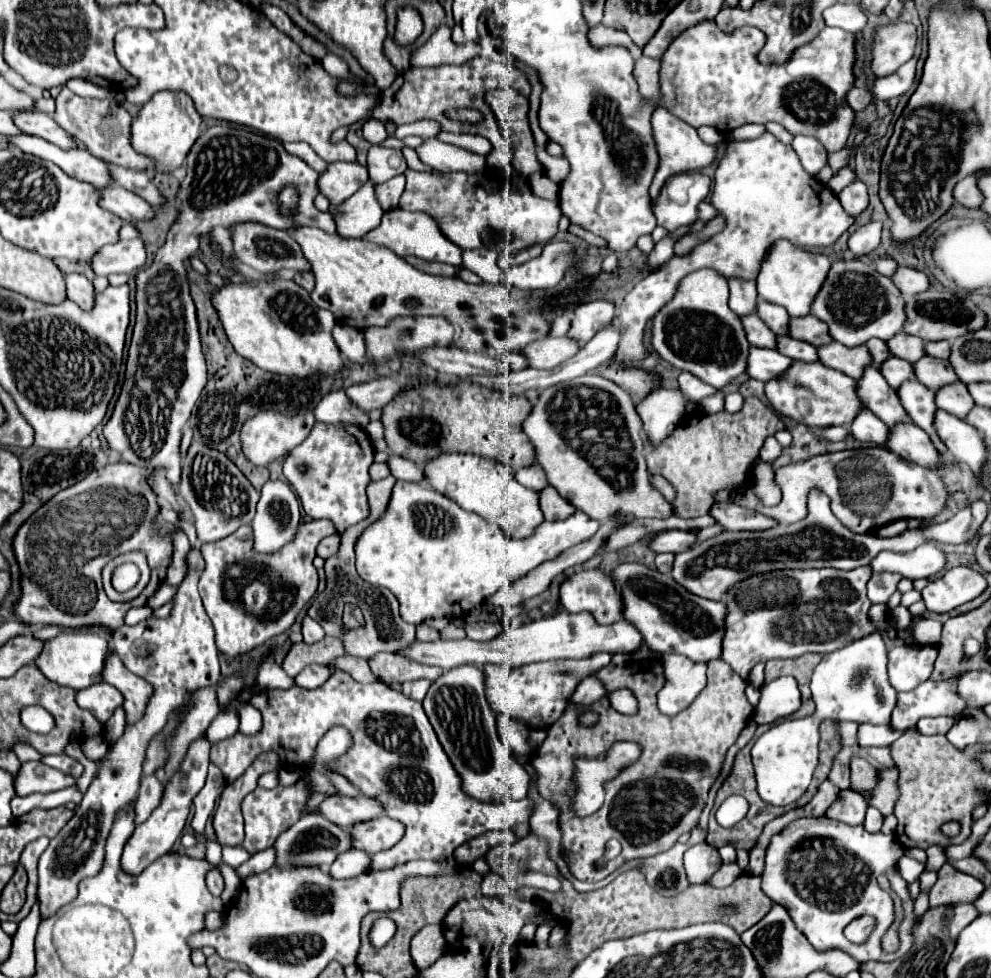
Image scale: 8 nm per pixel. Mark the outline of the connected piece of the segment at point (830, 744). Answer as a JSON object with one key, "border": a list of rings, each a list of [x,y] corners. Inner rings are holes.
{"border":[[[822,722],[822,726],[820,726],[820,756],[818,756],[818,766],[814,770],[808,794],[800,802],[804,802],[804,800],[808,802],[812,798],[812,794],[816,792],[816,788],[826,780],[826,776],[830,772],[830,766],[832,766],[832,758],[834,758],[834,754],[838,750],[840,750],[840,740],[838,740],[838,732],[836,732],[836,722]]]}

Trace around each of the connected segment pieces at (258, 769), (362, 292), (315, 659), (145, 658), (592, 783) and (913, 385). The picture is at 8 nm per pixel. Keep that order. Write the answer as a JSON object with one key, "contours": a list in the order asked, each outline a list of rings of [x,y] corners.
{"contours":[[[[262,754],[236,782],[226,784],[218,800],[218,808],[214,810],[212,816],[216,840],[222,846],[240,846],[244,842],[244,818],[240,810],[242,800],[246,794],[258,788],[258,778],[264,772],[278,768],[280,768],[280,760],[276,754]]],[[[294,226],[292,236],[302,246],[304,256],[312,266],[316,280],[314,290],[310,292],[312,302],[330,310],[338,324],[366,330],[368,326],[388,326],[388,322],[398,316],[442,316],[458,332],[454,344],[460,350],[478,354],[488,354],[484,332],[498,332],[512,352],[522,352],[524,346],[548,338],[550,334],[550,322],[544,314],[528,306],[528,295],[535,290],[522,290],[508,282],[510,272],[518,268],[515,262],[503,272],[505,281],[500,274],[500,282],[466,284],[460,278],[426,274],[404,262],[404,258],[396,256],[392,250],[364,238],[340,238],[338,234],[304,226]]],[[[326,636],[316,644],[292,644],[282,668],[288,676],[296,676],[302,668],[306,668],[306,664],[320,664],[320,666],[328,666],[328,668],[336,668],[336,658],[344,656],[344,644],[338,638]]],[[[190,548],[186,556],[186,566],[188,566],[186,576],[178,584],[178,590],[172,600],[174,606],[166,620],[148,618],[136,626],[122,626],[112,634],[112,648],[122,658],[124,666],[136,676],[148,680],[154,692],[144,710],[144,718],[140,718],[140,722],[134,722],[132,726],[126,726],[118,742],[108,746],[98,776],[92,780],[74,816],[66,822],[60,834],[56,834],[56,838],[50,840],[50,846],[40,856],[38,862],[40,918],[50,918],[52,914],[58,912],[58,908],[76,900],[76,890],[80,880],[88,876],[96,876],[100,872],[100,866],[104,866],[104,842],[108,838],[108,832],[112,830],[112,824],[118,818],[120,810],[128,810],[128,806],[132,806],[136,800],[148,742],[156,734],[160,734],[160,728],[168,722],[172,710],[184,702],[186,694],[206,686],[214,686],[220,678],[218,650],[214,644],[212,622],[208,622],[208,616],[204,612],[198,594],[198,580],[204,570],[204,558],[198,548]]],[[[614,742],[602,756],[598,758],[584,758],[576,756],[574,758],[574,774],[572,774],[572,784],[574,784],[574,796],[570,798],[570,808],[578,818],[586,818],[600,810],[604,804],[604,786],[620,774],[620,770],[628,768],[628,765],[634,763],[641,755],[641,748],[638,744],[632,742]]],[[[908,380],[904,382],[898,390],[898,398],[906,410],[906,414],[910,416],[910,420],[920,426],[924,432],[928,432],[928,436],[932,438],[934,446],[946,454],[946,446],[940,442],[940,438],[936,436],[934,428],[932,428],[932,420],[934,420],[934,412],[936,412],[936,404],[934,404],[934,392],[930,388],[926,388],[924,384],[920,384],[918,380]]]]}

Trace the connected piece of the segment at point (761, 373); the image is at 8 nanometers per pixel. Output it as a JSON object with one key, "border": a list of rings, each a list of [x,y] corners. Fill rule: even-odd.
{"border":[[[750,348],[748,352],[748,376],[754,380],[768,382],[776,376],[780,376],[788,366],[792,364],[792,358],[778,354],[776,350],[764,350],[764,348]]]}

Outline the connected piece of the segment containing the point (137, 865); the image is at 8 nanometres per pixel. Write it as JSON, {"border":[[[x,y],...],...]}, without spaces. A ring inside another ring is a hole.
{"border":[[[200,738],[196,742],[192,742],[192,746],[188,748],[188,754],[180,766],[180,774],[176,774],[166,792],[164,792],[164,800],[160,802],[160,806],[152,812],[152,816],[142,822],[140,826],[136,826],[134,834],[128,838],[126,846],[124,846],[124,854],[122,854],[122,870],[126,874],[140,874],[144,868],[148,868],[156,858],[160,858],[162,854],[168,854],[174,846],[174,842],[178,840],[182,828],[184,828],[184,822],[186,822],[186,816],[188,816],[188,810],[192,806],[192,800],[194,796],[202,790],[204,782],[206,782],[206,774],[208,774],[208,764],[210,764],[210,758],[208,758],[208,752],[210,752],[210,744],[206,742],[206,738]]]}

